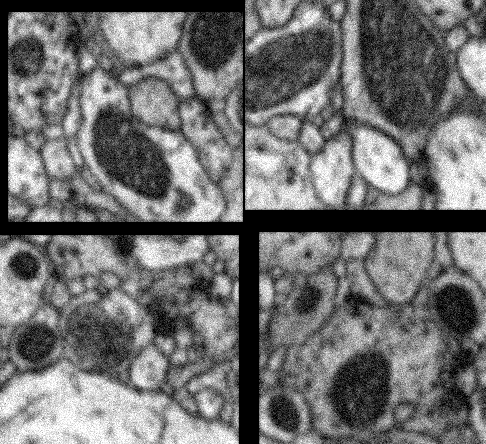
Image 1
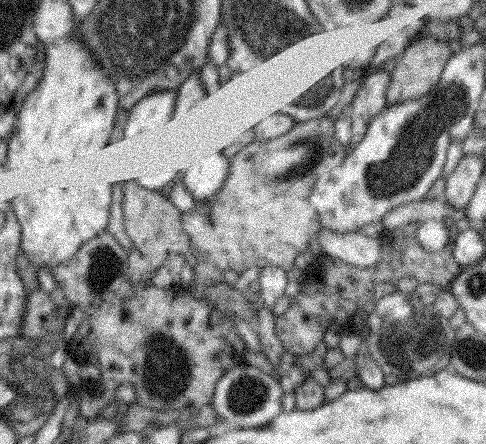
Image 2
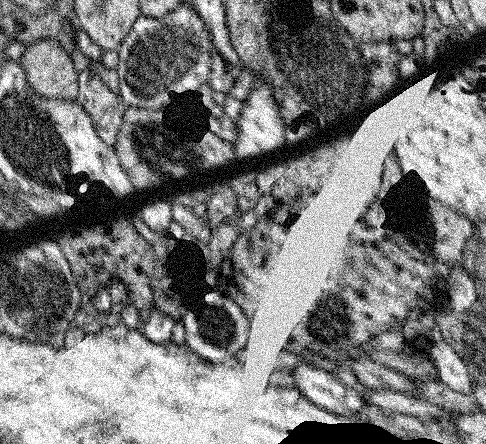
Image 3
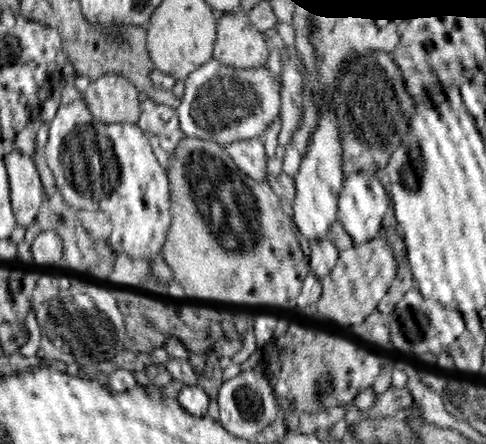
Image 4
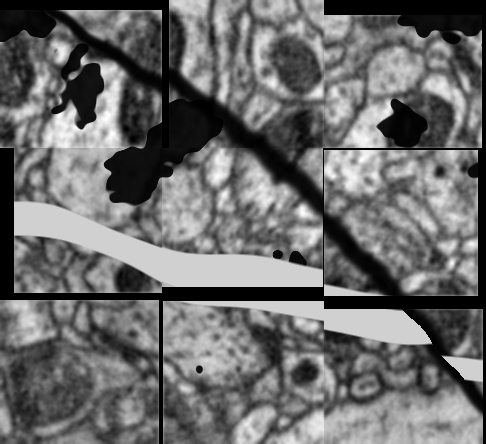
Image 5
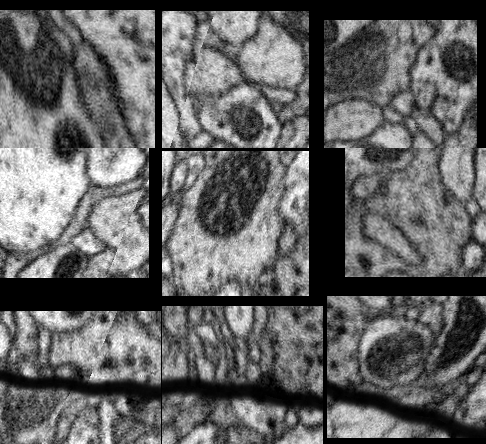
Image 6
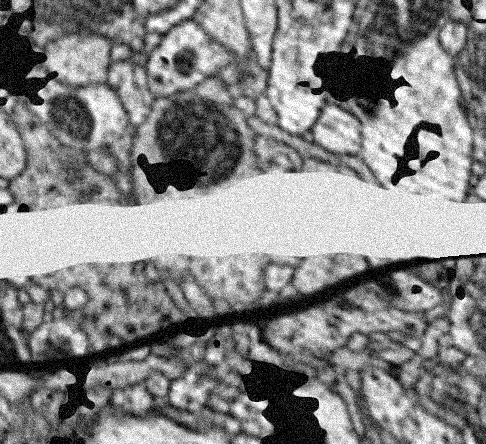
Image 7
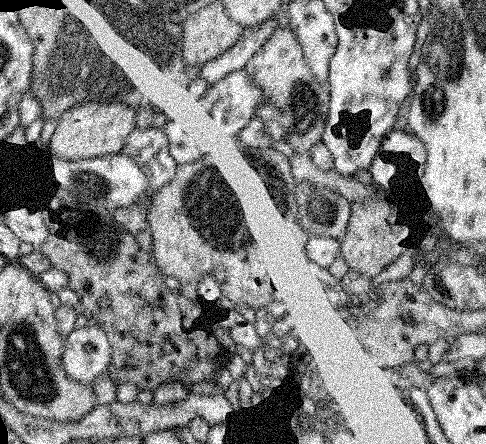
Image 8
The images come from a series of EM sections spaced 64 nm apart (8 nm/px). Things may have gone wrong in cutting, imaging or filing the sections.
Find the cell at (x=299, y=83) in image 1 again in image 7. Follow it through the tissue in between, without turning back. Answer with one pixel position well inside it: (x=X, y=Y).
(x=187, y=57)

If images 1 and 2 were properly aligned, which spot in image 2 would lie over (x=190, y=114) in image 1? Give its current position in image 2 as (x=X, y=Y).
(x=375, y=85)

